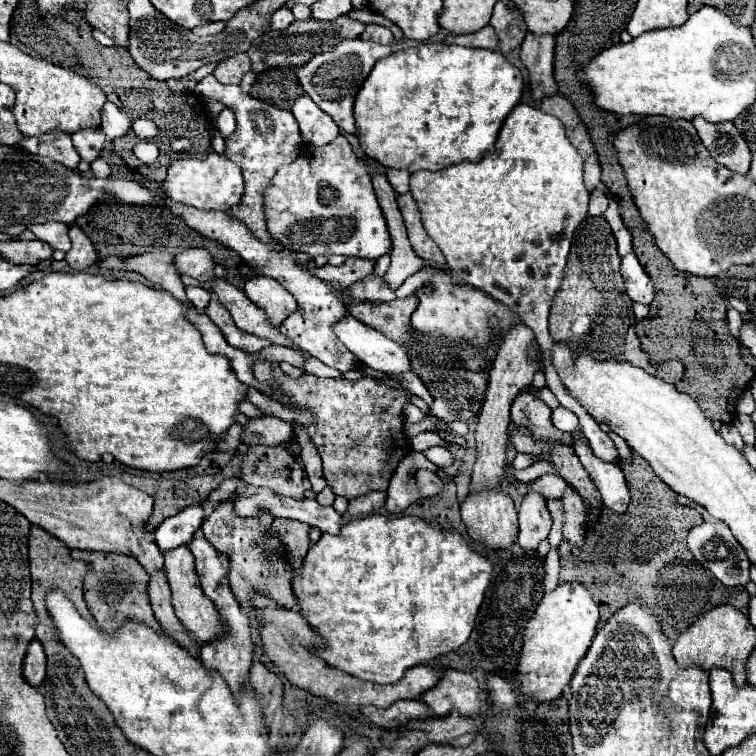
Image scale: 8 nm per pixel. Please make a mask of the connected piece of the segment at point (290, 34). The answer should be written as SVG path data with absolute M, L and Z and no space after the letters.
M340 16L332 22L320 22L314 18L302 20L302 22L294 20L288 28L270 30L252 42L252 48L248 50L248 56L252 62L252 72L260 74L260 72L276 68L276 66L302 66L312 56L320 54L322 50L326 52L326 50L334 48L338 42L342 42L346 38L360 38L364 28L366 28L366 24L362 24L360 20L352 20L348 16Z

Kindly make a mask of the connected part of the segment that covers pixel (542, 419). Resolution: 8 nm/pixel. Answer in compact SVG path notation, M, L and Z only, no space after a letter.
M522 392L512 404L512 422L516 424L516 428L528 428L536 440L550 440L572 446L574 440L580 438L588 444L586 436L580 430L576 430L576 434L564 434L554 428L550 414L552 410L542 400L534 398L530 392Z

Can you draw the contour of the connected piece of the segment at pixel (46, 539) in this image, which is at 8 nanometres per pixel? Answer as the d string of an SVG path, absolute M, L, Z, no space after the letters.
M32 526L28 546L30 546L28 556L30 556L30 572L32 572L32 602L34 602L34 610L38 614L38 624L44 626L44 628L48 628L48 630L56 630L52 626L52 618L48 618L48 610L46 610L46 602L44 600L46 600L46 594L52 588L60 588L72 600L72 604L76 606L76 610L80 612L80 616L88 618L96 626L92 614L86 608L86 602L82 598L82 578L88 572L88 566L84 562L80 562L80 560L74 560L70 556L70 548L62 540L54 538L52 534L48 534L46 530L42 530L38 526Z

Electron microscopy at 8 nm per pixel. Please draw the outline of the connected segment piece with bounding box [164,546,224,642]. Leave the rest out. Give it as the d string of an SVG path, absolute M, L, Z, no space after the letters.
M186 546L174 548L164 554L166 558L166 578L172 590L172 606L176 610L178 620L186 626L186 630L198 640L198 642L210 642L212 638L220 638L224 634L224 622L220 622L220 614L216 614L216 606L212 606L210 598L204 596L200 588L200 580L194 572L194 558L192 552Z

